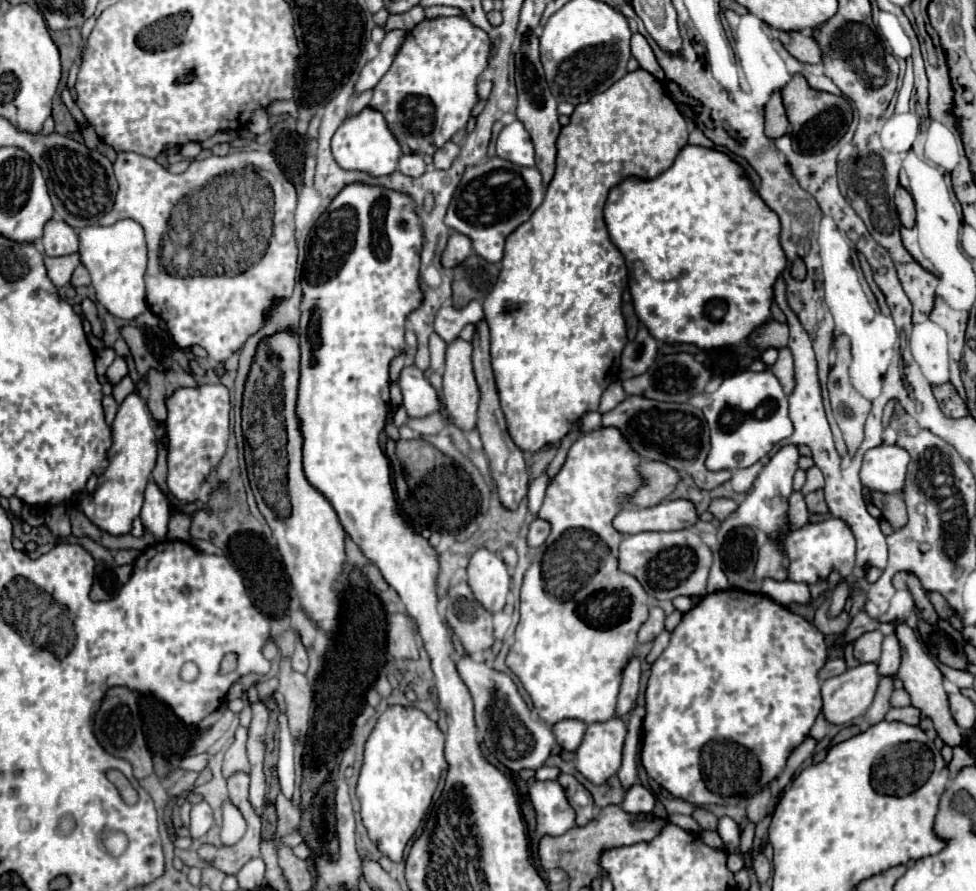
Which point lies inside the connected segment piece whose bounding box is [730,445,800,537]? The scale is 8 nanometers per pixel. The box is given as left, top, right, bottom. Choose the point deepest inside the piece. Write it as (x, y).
(765, 508)

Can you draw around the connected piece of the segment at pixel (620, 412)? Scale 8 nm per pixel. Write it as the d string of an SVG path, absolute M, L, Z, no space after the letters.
M630 395L612 411L602 415L602 425L618 427L642 459L662 461L678 471L690 473L700 489L714 489L732 477L730 471L714 473L706 469L704 463L706 463L706 453L710 453L710 427L706 425L704 413L690 403L674 405L674 403L650 401L648 397L640 395Z

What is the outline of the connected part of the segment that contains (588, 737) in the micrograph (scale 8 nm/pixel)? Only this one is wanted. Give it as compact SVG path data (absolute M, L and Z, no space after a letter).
M620 717L588 725L576 749L576 769L592 783L606 783L620 769L624 737L626 725Z

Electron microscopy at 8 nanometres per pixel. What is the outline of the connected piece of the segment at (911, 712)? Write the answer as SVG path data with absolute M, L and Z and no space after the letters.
M902 707L902 709L890 709L886 713L886 721L902 721L908 725L918 725L920 723L920 709L916 707Z

